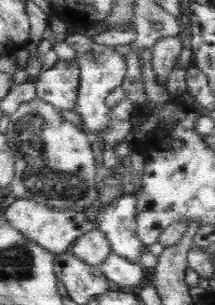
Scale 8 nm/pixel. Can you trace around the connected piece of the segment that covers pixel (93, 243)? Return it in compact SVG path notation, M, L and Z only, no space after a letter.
M94 230L92 233L85 235L71 249L72 253L78 255L80 259L97 267L111 258L111 255L114 255L113 245L107 233L101 230Z

